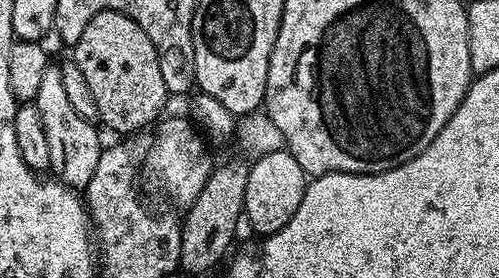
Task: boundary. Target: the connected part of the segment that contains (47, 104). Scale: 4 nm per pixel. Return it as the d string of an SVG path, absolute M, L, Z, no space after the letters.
M50 64L43 72L35 105L41 116L43 132L46 134L47 152L50 153L49 170L57 174L66 186L88 186L91 176L95 176L95 164L99 164L103 143L93 127L94 123L79 116L79 112L71 108L67 100L67 91L63 88L63 76L56 65Z

